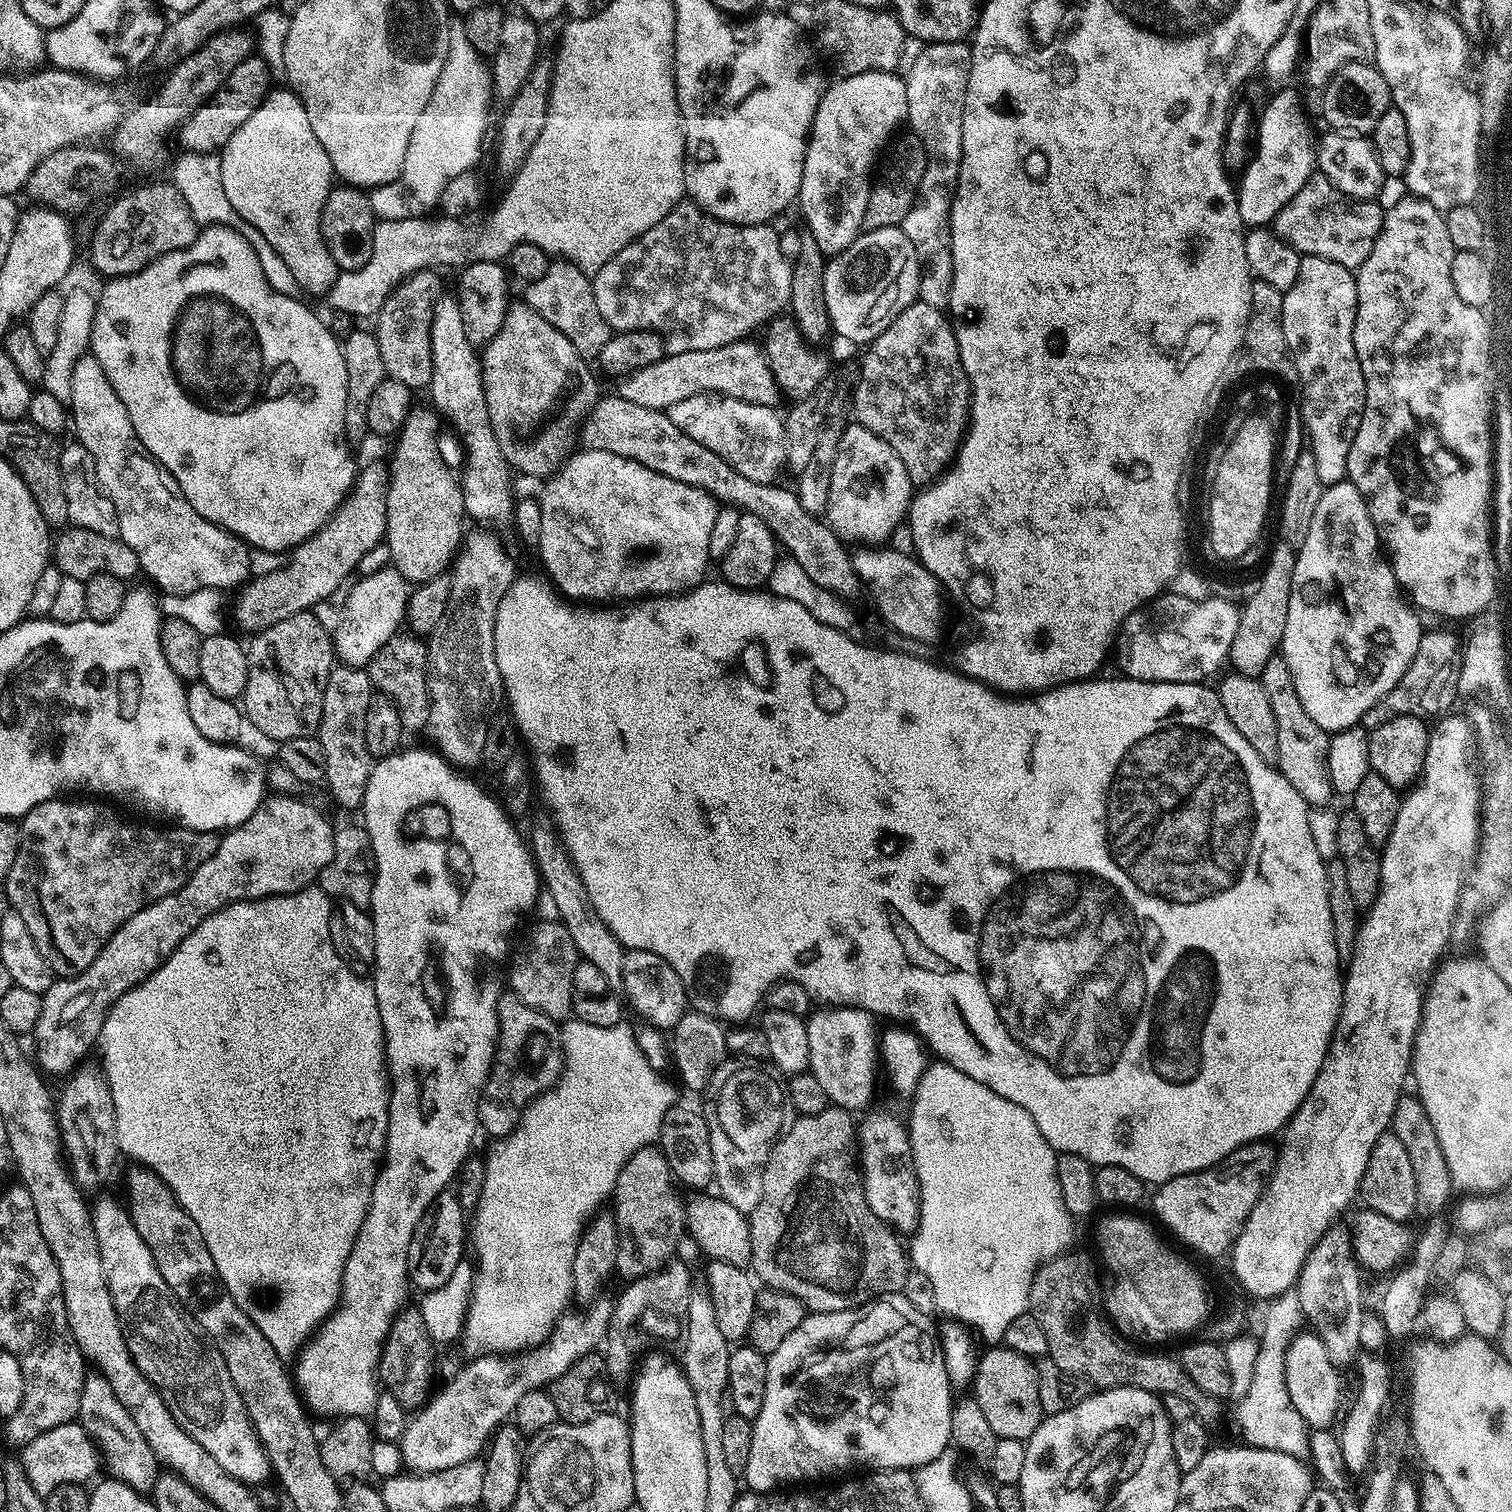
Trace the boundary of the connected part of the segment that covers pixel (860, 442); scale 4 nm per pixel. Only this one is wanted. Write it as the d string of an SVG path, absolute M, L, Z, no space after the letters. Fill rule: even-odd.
M855 422L849 423L849 428L845 427L841 434L841 440L838 442L837 454L834 459L833 473L830 479L829 502L826 511L826 523L841 540L860 544L856 546L880 546L891 537L892 531L901 527L905 523L908 515L908 506L912 503L914 495L914 486L910 482L910 478L906 474L906 466L902 466L902 458L898 458L898 454L894 454L894 450L890 450L890 446L886 442L882 442L882 438L878 438L878 434L870 434L870 430L863 428L861 424Z

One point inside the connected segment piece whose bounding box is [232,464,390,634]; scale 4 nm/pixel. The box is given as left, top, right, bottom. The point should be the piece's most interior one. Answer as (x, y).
(319, 565)

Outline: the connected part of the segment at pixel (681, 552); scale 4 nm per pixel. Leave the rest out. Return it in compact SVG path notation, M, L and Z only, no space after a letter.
M579 450L573 451L560 465L558 471L547 477L544 489L538 493L538 501L541 506L542 530L541 542L538 549L540 560L544 563L547 579L565 597L577 598L582 602L628 602L633 598L647 598L650 596L666 596L687 592L688 589L697 587L705 579L704 571L710 564L708 547L710 546L710 530L713 529L715 507L708 508L710 497L707 492L697 484L678 482L674 478L668 478L666 474L650 470L630 458L622 458L613 452L606 450Z

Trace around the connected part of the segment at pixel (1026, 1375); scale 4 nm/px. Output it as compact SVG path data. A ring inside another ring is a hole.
M992 1346L976 1362L974 1399L982 1406L982 1414L997 1440L1014 1438L1028 1441L1038 1430L1045 1413L1040 1399L1038 1370L1029 1357L1003 1346Z

